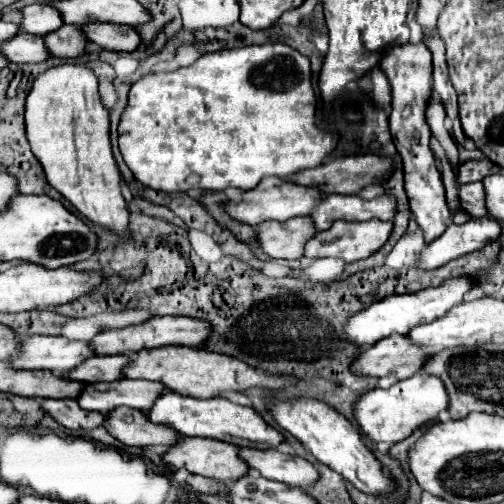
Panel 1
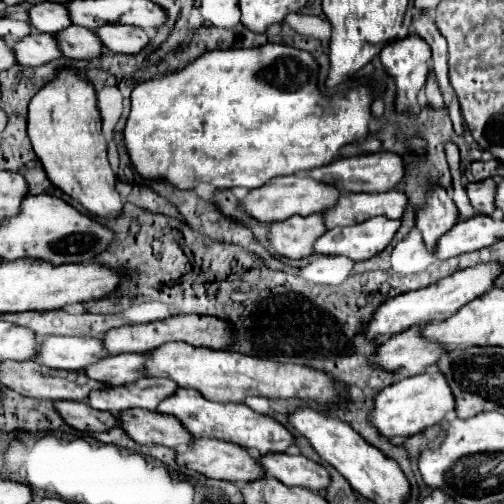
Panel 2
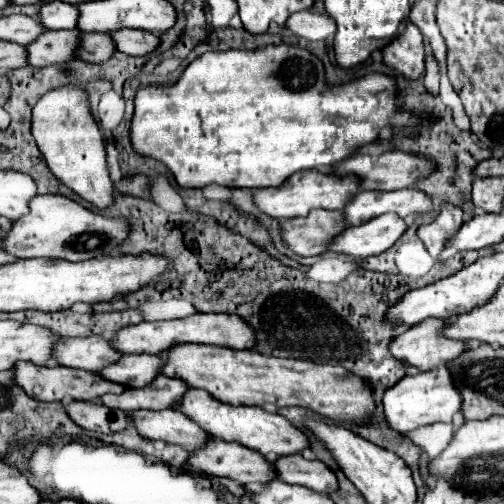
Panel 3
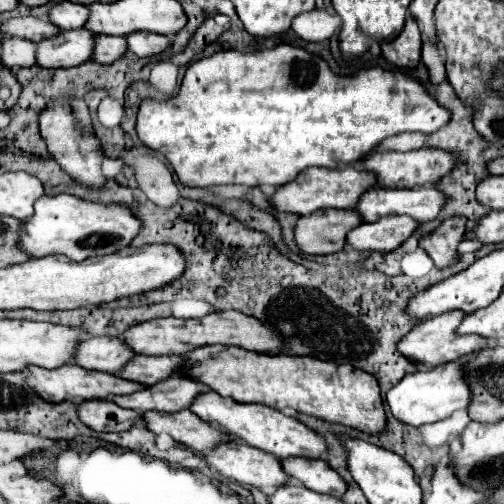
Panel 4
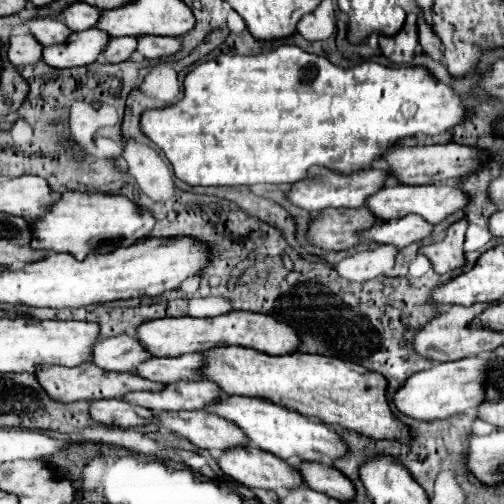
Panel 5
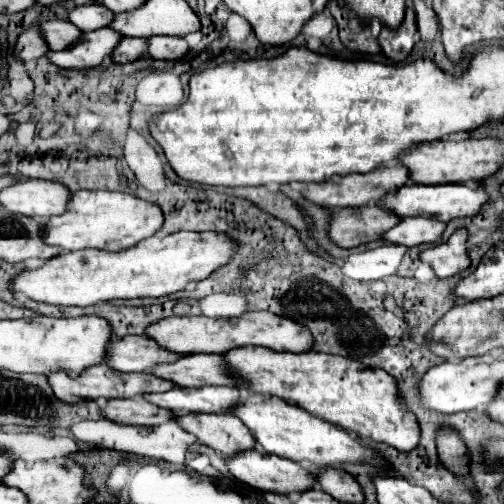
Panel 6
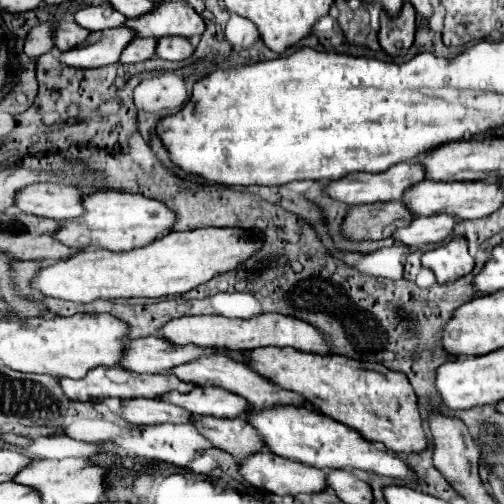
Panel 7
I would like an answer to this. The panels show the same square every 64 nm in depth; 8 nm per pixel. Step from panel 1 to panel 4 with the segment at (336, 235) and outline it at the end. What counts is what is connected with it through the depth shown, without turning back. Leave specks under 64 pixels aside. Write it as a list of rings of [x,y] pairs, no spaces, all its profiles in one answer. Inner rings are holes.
[[[386,216],[386,218],[372,222],[372,224],[360,224],[360,226],[352,228],[346,234],[346,242],[348,242],[348,246],[352,246],[358,252],[392,252],[404,240],[410,238],[410,234],[414,232],[416,226],[418,226],[418,222],[412,220],[410,216]]]

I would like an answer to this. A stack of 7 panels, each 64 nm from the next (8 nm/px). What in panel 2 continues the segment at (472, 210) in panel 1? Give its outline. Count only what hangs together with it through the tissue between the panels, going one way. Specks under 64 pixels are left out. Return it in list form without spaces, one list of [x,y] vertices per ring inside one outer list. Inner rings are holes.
[[[492,178],[466,184],[466,194],[476,214],[490,216],[494,212],[494,180]]]

